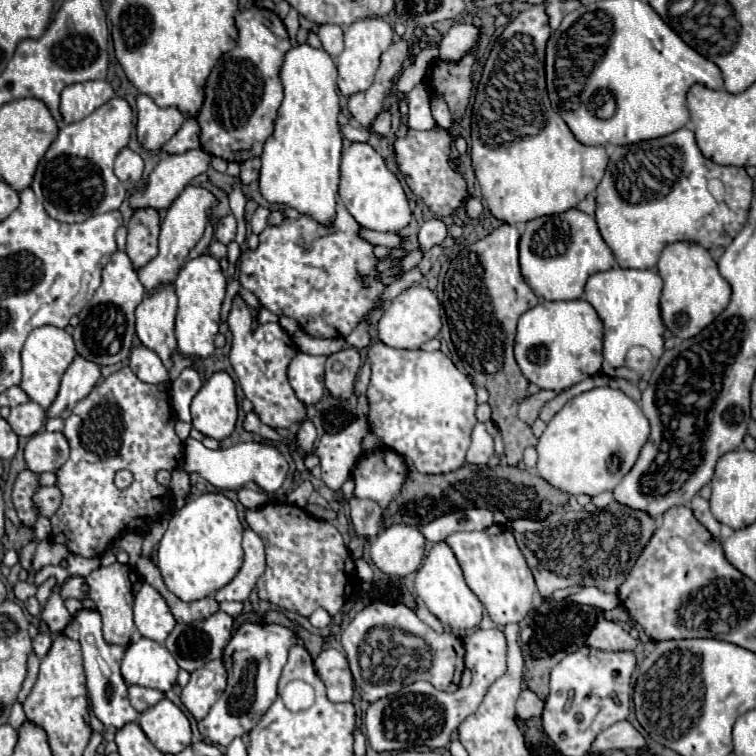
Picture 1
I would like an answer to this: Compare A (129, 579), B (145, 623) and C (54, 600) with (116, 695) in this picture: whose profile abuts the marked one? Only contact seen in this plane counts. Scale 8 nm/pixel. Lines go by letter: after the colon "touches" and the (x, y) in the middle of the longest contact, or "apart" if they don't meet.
A: touches (102, 632)
B: apart
C: touches (67, 623)

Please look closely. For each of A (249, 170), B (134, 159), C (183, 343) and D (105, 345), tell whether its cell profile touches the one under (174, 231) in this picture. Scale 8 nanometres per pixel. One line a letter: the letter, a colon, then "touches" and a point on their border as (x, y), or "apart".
A: apart
B: apart
C: touches (179, 269)
D: touches (140, 282)

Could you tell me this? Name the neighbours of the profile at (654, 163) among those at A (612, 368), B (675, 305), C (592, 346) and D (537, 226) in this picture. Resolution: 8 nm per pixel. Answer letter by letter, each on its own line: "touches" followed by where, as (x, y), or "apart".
A: touches (634, 268)
B: touches (679, 241)
C: apart
D: touches (604, 240)

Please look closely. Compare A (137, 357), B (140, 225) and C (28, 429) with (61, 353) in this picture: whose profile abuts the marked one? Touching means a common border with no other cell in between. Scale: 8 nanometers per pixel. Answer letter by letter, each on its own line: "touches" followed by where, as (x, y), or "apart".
A: apart
B: apart
C: touches (38, 404)

